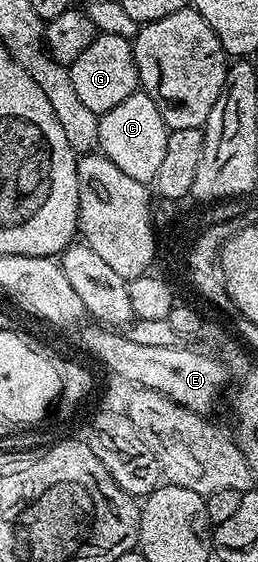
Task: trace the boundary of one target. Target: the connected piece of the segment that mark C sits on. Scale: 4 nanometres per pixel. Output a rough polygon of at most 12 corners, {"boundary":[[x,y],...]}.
{"boundary":[[147,92],[100,115],[98,151],[150,185],[167,123]]}

